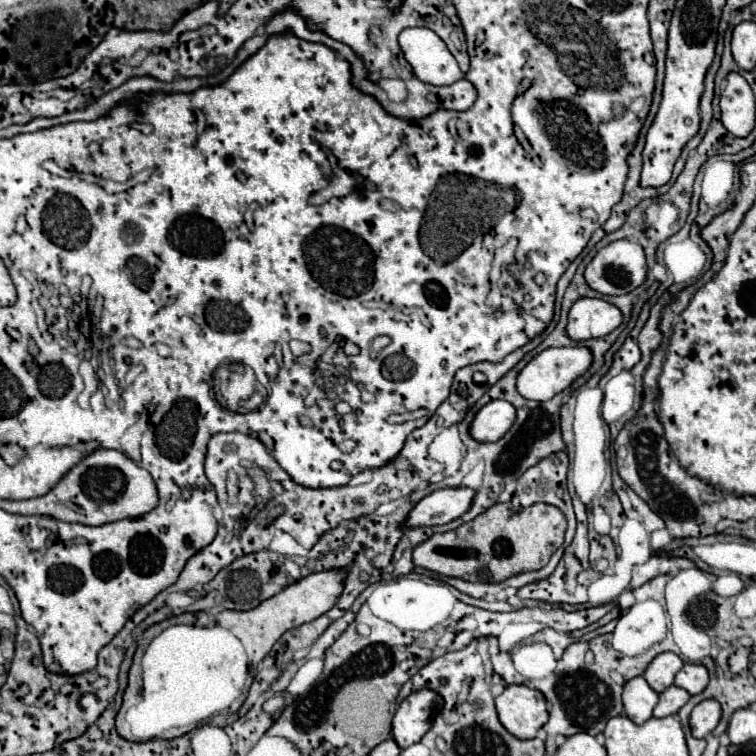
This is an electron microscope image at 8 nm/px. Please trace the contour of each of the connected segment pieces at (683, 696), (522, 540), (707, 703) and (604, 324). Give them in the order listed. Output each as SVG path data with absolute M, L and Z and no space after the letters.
M670 686L668 690L664 690L660 694L660 702L658 706L654 708L654 716L656 718L664 718L664 716L672 716L676 714L686 702L688 702L690 694L678 686Z
M494 504L458 530L432 534L412 552L412 562L430 572L480 582L504 582L510 576L540 570L564 542L564 514L550 504L532 504L512 512L508 504Z
M704 700L700 702L692 714L690 714L690 728L692 728L692 736L694 738L704 738L708 736L716 724L720 722L720 704L716 700Z
M580 298L568 314L568 336L572 340L588 340L610 334L622 324L622 312L600 298Z

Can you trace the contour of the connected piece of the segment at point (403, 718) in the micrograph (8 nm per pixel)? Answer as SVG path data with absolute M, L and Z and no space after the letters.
M418 690L404 698L392 720L392 738L400 748L408 748L428 732L434 716L434 700L430 690Z

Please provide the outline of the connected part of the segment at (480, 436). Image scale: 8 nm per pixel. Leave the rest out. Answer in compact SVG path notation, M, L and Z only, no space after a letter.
M492 400L488 402L474 418L470 434L478 442L494 442L512 428L516 420L516 408L506 400Z

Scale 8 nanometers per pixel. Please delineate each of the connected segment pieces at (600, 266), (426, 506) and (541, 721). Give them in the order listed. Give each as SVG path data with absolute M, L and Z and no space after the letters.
M616 240L616 242L610 242L608 246L604 246L602 250L598 250L598 254L586 266L584 278L592 290L596 290L600 294L616 296L616 294L628 294L634 288L638 288L646 280L646 272L648 272L648 268L646 268L644 248L632 240Z
M440 488L422 498L410 512L406 526L448 524L470 510L476 490L472 488Z
M524 684L508 686L496 698L496 710L502 726L520 740L536 738L536 732L548 722L544 694Z

